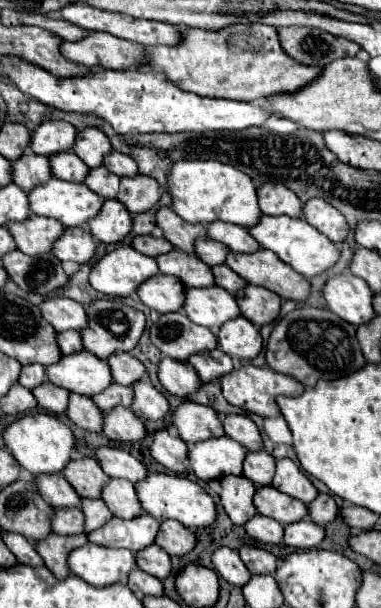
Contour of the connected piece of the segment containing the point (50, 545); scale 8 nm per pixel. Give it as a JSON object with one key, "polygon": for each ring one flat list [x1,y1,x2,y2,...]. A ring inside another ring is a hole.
{"polygon":[[51,532,51,536,37,540,35,542,35,550,39,552,39,556,43,558,45,566,57,576,57,578,65,578,69,574,69,566,67,566,67,554,79,546,87,544,87,536,79,534,79,536,59,536,55,532]]}

